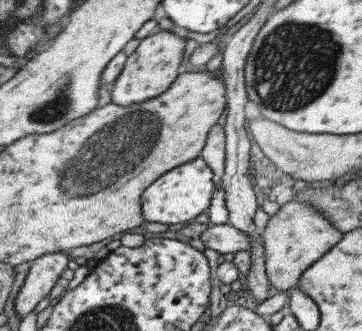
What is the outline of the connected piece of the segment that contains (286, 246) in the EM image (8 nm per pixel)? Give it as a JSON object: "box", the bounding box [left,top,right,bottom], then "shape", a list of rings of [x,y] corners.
{"box":[260,201,342,291],"shape":[[[289,201],[280,205],[260,230],[264,249],[264,271],[269,286],[278,291],[289,291],[306,268],[321,258],[341,240],[342,232],[305,201]]]}

